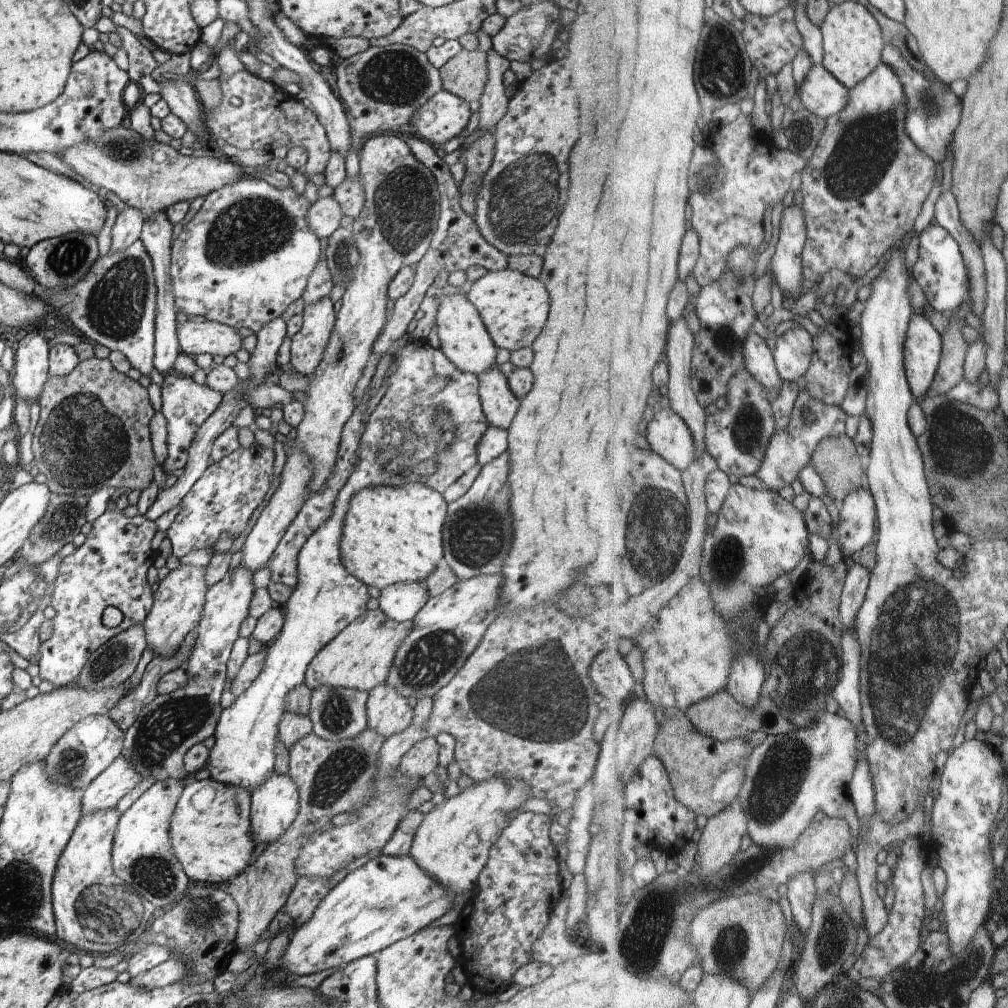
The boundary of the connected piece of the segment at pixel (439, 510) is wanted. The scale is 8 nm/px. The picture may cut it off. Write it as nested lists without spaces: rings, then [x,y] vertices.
[[[420,482],[368,486],[354,492],[340,540],[340,558],[346,572],[378,590],[396,582],[424,582],[444,556],[442,530],[447,508],[440,492]]]

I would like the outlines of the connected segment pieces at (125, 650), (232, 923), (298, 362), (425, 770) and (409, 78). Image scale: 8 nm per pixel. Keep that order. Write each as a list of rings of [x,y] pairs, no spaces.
[[[132,624],[128,630],[120,632],[114,638],[111,638],[106,644],[99,646],[86,661],[84,668],[80,671],[76,680],[77,686],[89,689],[100,689],[102,687],[120,686],[127,683],[136,665],[146,650],[147,640],[143,624]]]
[[[190,879],[186,892],[178,904],[167,908],[167,911],[156,920],[156,932],[166,934],[174,944],[176,960],[182,960],[187,970],[186,977],[191,984],[200,985],[214,980],[226,971],[229,958],[235,948],[235,936],[239,927],[239,910],[236,901],[223,886],[210,885]]]
[[[330,296],[305,306],[300,330],[291,340],[290,363],[303,375],[315,372],[328,346],[336,324],[336,315]]]
[[[426,737],[417,742],[402,756],[398,766],[404,776],[424,778],[439,767],[439,746],[435,737]]]
[[[392,44],[370,47],[354,56],[337,59],[336,82],[341,102],[346,106],[352,150],[345,158],[346,178],[359,177],[359,151],[362,144],[376,134],[393,132],[398,126],[410,124],[414,112],[443,89],[442,78],[426,53],[414,47]]]

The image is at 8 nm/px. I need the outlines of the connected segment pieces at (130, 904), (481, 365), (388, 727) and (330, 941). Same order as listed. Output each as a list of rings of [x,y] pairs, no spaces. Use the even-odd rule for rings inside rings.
[[[116,808],[81,815],[68,844],[60,854],[51,884],[56,936],[67,942],[67,946],[76,946],[95,956],[112,954],[123,944],[132,942],[132,938],[138,936],[138,930],[148,928],[148,920],[144,920],[146,910],[142,896],[130,888],[125,880],[118,878],[112,866],[113,840],[120,815]]]
[[[462,293],[442,295],[436,315],[436,325],[441,344],[440,350],[459,370],[478,377],[496,364],[496,354],[498,354],[496,345],[492,342],[490,333],[474,305],[470,304],[467,295]]]
[[[383,683],[369,692],[366,701],[367,726],[387,739],[411,725],[414,709],[390,684]]]
[[[381,854],[370,859],[364,866],[349,873],[347,877],[328,892],[328,896],[320,902],[314,916],[296,928],[296,932],[289,937],[290,944],[284,952],[282,959],[284,967],[291,977],[316,974],[329,968],[338,968],[342,964],[348,964],[366,955],[382,952],[384,948],[404,940],[438,918],[442,918],[446,912],[454,906],[454,892],[432,880],[410,854],[406,856],[388,856]]]

